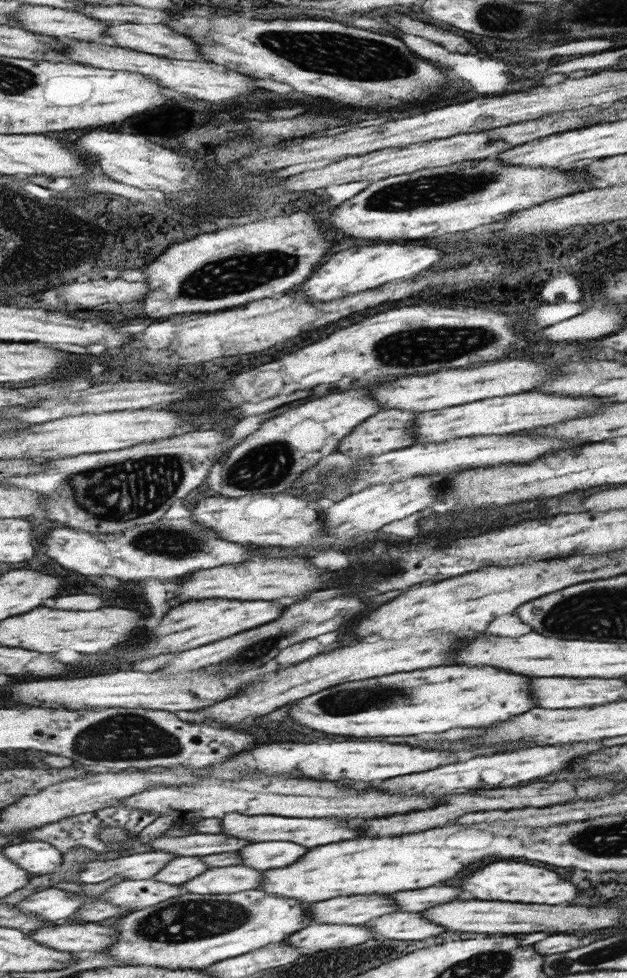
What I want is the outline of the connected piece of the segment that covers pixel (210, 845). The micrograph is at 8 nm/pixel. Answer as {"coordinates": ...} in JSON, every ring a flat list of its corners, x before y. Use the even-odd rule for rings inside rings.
{"coordinates":[[192,832,190,835,177,836,177,837,163,837,163,835,161,835,160,837,155,837,152,841,150,840,148,843,151,845,152,850,154,850,155,852,159,852,159,851,172,852,177,857,180,857,180,856,206,857,209,855,214,855,214,854,239,852,241,849,244,849,249,843,255,843,255,842,249,842,248,840,235,838,234,836,223,834,222,832,219,834,201,834,197,832]]}

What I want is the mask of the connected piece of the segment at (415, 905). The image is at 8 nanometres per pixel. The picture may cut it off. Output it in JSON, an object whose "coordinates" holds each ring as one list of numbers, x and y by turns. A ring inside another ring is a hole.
{"coordinates":[[431,886,421,890,404,890,390,894,403,912,422,912,428,908,459,899,461,890,451,886]]}

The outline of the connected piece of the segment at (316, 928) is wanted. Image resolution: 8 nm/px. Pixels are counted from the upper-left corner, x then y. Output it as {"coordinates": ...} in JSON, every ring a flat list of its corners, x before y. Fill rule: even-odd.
{"coordinates":[[311,923,292,934,284,942,298,948,300,954,310,955,331,948,349,948,377,937,364,924,319,924]]}

